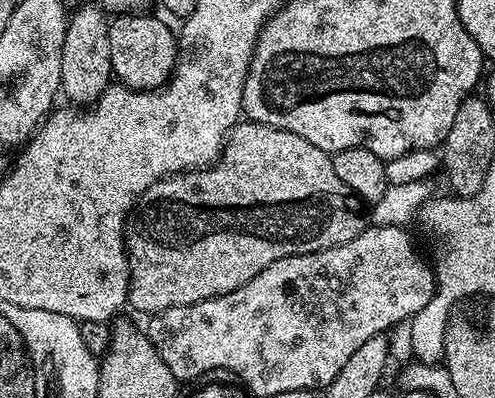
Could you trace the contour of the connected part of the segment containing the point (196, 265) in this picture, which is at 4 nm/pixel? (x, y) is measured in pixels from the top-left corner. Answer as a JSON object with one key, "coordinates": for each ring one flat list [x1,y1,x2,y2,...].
{"coordinates":[[241,121,228,134,224,150,221,151,219,159,212,166,167,175,165,179,159,179,157,183,150,185,150,189,146,189,146,193,142,193,142,197,136,202,126,224,128,272,130,273,127,306,141,311,144,317,151,317,166,309,194,305,198,301,213,299,246,285,246,281,258,277,258,273,262,273,262,269,266,269,266,265,274,265,274,261,282,261,282,257,305,255,337,247,346,241,354,241,354,237,358,237,366,226,365,216,364,219,360,216,360,211,356,206,358,206,356,196,350,189,346,189,346,185,342,185,338,173,334,173,332,155,329,152,318,149,318,145,310,145,310,141,306,141,306,137,298,137,298,133,290,133,286,129,277,129,277,127,271,127,265,123]]}

